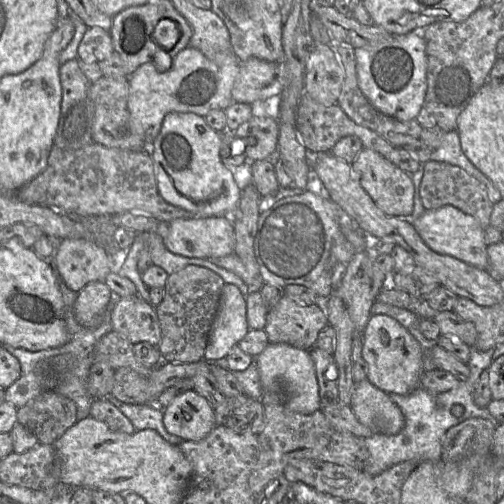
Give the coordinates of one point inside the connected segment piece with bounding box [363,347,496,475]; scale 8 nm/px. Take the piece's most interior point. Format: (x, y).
(427, 416)

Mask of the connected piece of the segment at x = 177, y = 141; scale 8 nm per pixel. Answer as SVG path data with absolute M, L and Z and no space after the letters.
M194 113L167 114L153 142L151 153L162 198L195 217L232 219L242 190L236 184L232 171L222 163L220 147L220 134L206 123L203 116Z

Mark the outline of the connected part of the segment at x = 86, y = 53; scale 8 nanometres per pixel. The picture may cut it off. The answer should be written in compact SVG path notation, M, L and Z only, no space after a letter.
M88 27L79 46L78 59L87 62L100 62L114 53L110 32L99 27Z

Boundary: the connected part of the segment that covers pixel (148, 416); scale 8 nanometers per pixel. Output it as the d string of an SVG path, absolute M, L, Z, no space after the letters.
M112 395L106 396L105 399L117 407L131 421L136 431L153 429L168 443L176 446L185 441L166 430L163 425L163 409L157 405L125 404Z

